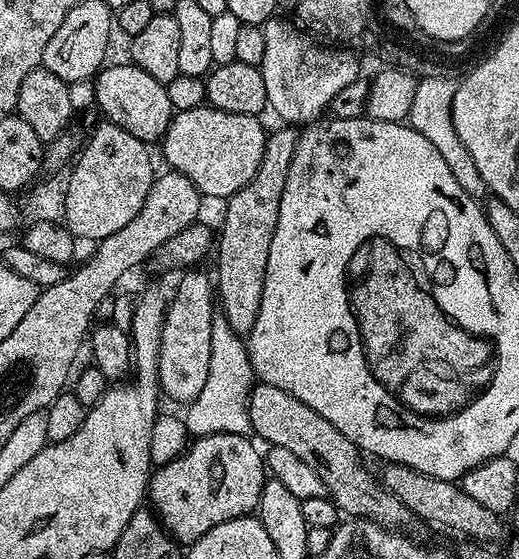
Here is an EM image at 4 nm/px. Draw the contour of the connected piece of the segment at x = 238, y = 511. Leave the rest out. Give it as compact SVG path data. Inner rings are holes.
M242 433L195 437L180 457L174 457L152 472L150 508L176 542L196 541L205 531L217 527L217 523L245 517L258 510L265 480L265 457L258 447L250 436Z

